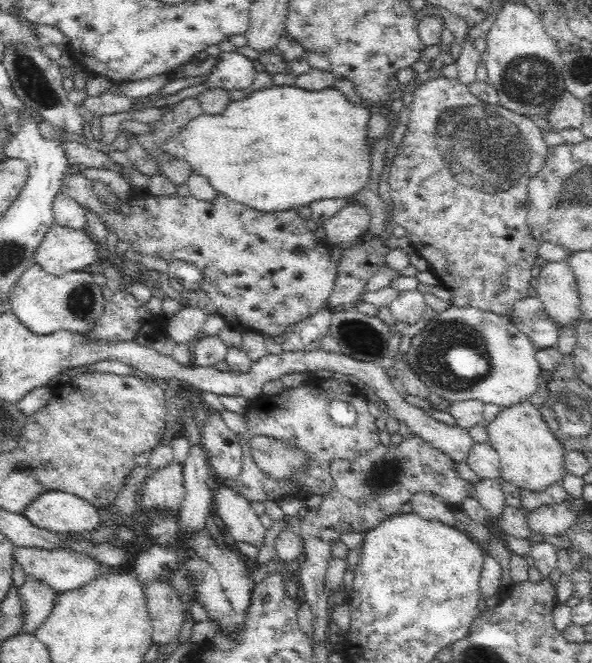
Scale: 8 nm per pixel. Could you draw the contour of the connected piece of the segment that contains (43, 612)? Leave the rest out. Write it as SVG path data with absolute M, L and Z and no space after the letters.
M26 574L22 586L19 586L19 597L24 611L22 633L34 634L53 609L57 594L45 582Z

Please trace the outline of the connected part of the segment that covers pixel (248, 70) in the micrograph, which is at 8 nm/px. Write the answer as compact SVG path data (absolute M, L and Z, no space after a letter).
M221 52L209 74L206 75L206 86L210 89L246 90L254 80L256 70L250 59L236 53Z

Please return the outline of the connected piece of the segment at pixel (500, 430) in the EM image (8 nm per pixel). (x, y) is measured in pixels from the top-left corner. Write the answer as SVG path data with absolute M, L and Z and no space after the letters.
M528 399L502 408L486 426L486 434L488 443L498 453L503 482L514 483L522 491L542 492L563 479L565 472L562 462L566 450L548 429L538 406Z

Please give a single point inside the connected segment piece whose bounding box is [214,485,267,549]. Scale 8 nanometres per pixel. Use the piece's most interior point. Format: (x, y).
(232, 509)

